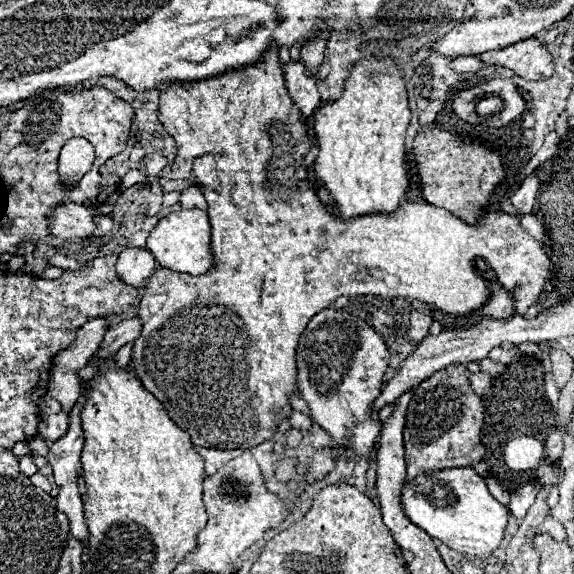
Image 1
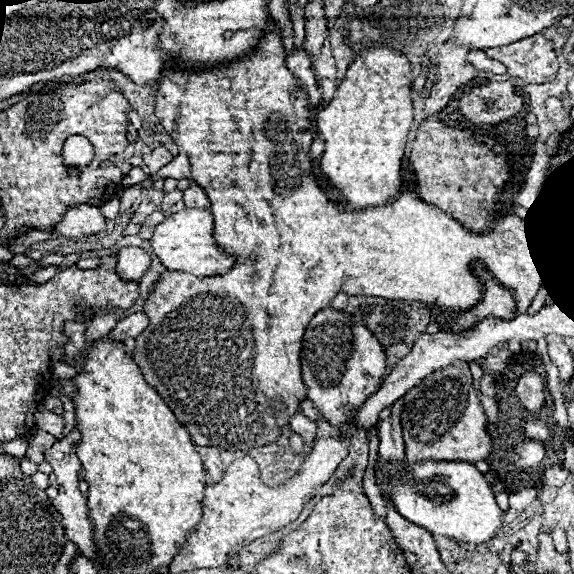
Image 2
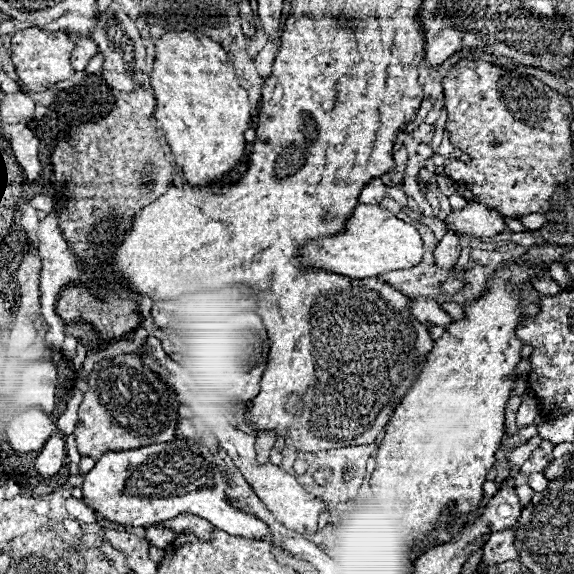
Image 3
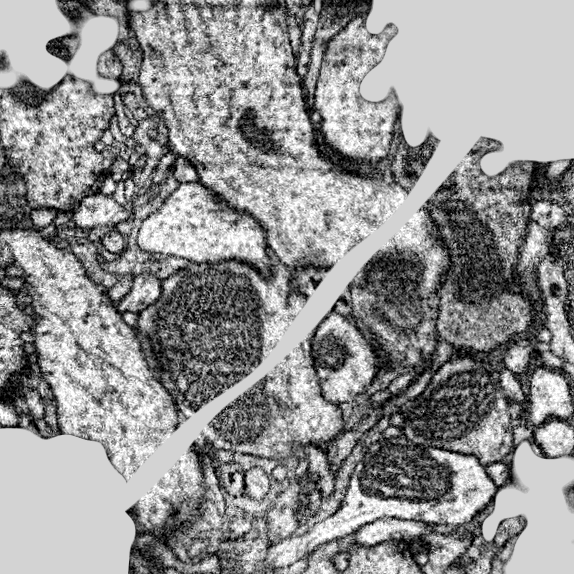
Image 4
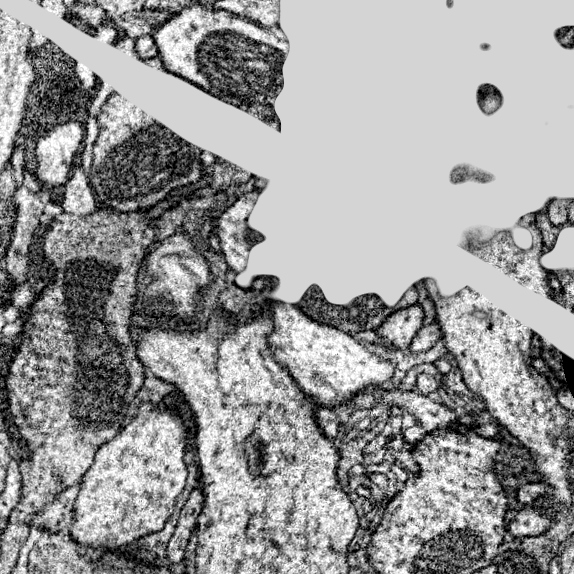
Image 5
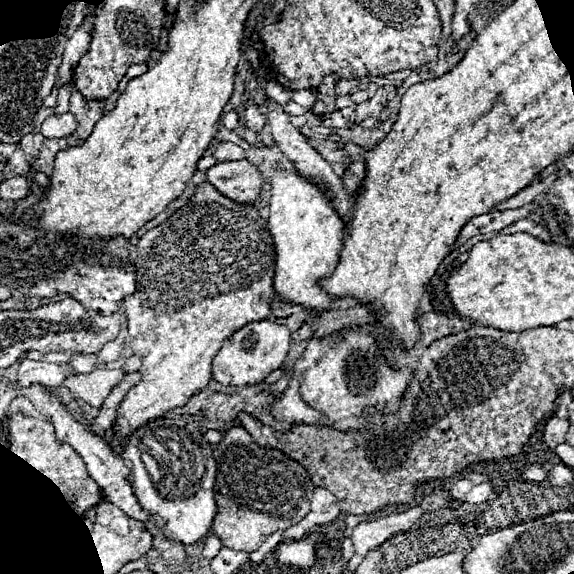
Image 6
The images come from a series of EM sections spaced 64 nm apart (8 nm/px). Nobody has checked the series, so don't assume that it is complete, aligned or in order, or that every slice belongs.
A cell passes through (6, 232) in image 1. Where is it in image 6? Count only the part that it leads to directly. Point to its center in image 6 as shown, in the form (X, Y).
(357, 20)

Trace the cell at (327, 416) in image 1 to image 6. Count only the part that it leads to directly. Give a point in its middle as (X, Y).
(247, 357)

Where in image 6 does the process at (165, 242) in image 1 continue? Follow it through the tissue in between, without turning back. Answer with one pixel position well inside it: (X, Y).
(307, 235)

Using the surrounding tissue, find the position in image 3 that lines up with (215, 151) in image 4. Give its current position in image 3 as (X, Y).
(340, 168)

